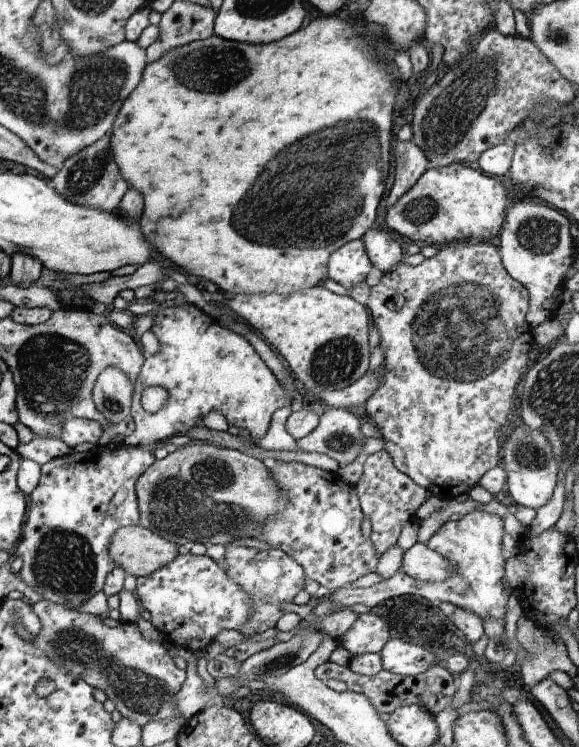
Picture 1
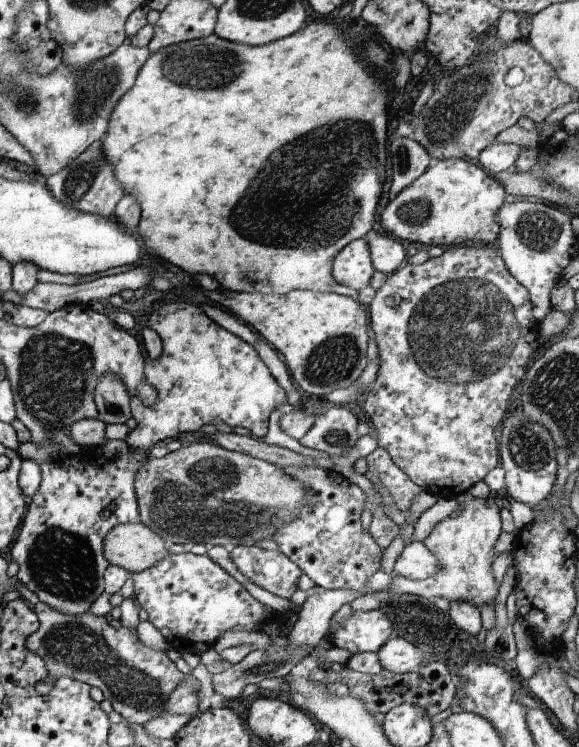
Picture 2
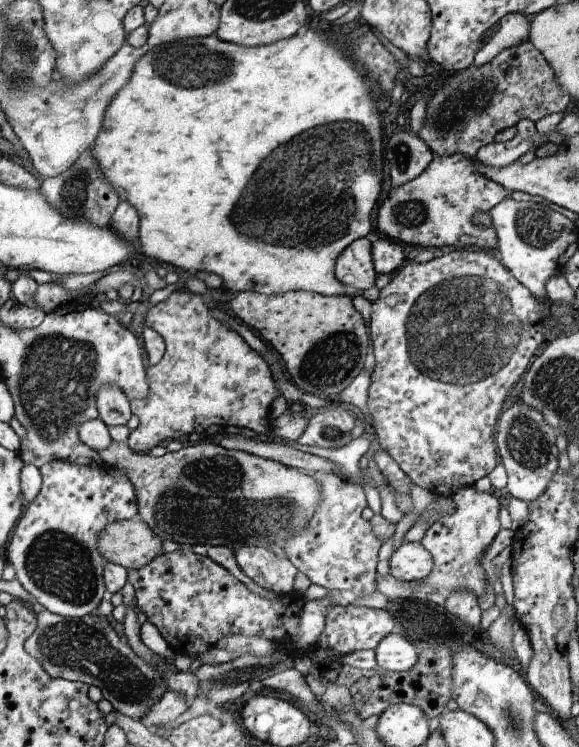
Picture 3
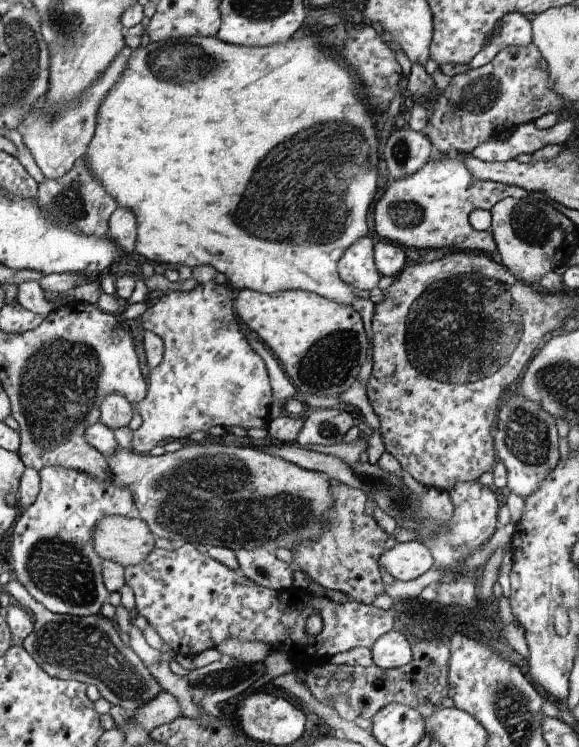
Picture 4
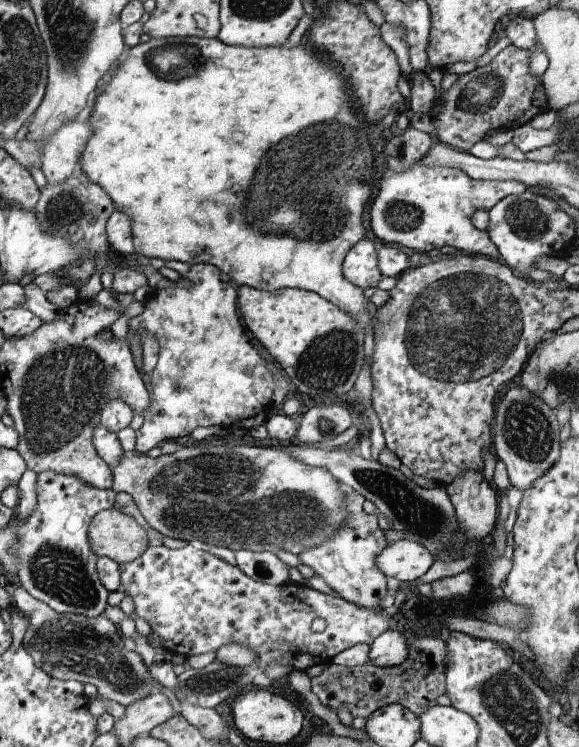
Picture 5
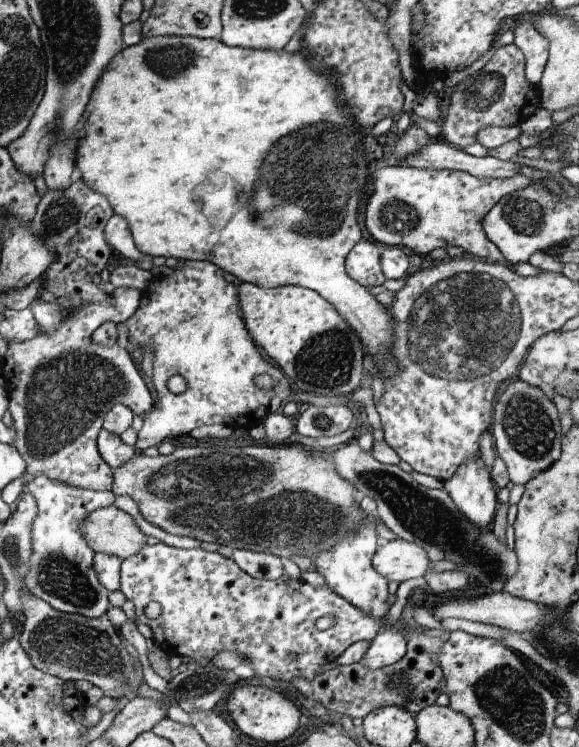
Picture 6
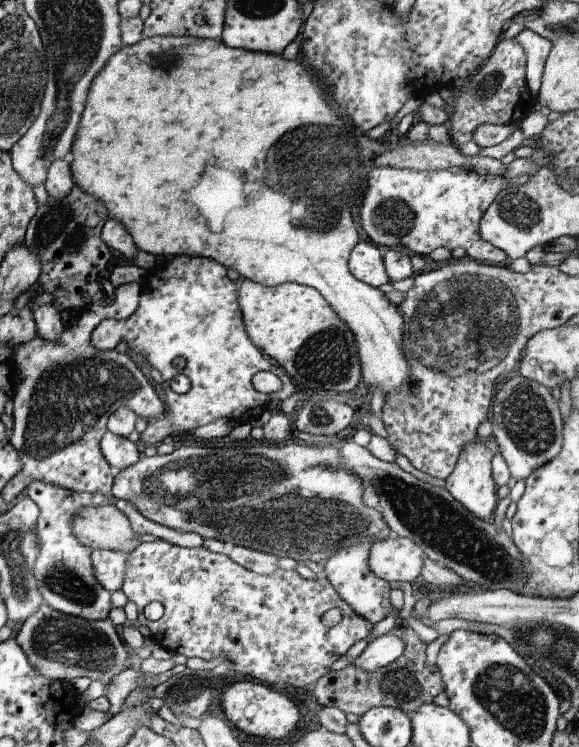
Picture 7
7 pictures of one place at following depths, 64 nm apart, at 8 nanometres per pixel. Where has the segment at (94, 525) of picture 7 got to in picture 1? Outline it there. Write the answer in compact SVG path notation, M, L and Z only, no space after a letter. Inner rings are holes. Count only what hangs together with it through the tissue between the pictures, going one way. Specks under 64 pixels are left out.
M140 524L120 527L112 535L109 552L116 566L141 577L157 571L178 556L178 545Z

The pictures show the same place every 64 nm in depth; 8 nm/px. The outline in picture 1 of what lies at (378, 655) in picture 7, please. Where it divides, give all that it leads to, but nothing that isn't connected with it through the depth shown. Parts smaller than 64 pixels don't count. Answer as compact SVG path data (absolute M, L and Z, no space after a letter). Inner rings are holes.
M392 637L379 653L383 669L396 674L422 674L436 664L437 660L434 654L423 646L414 646L396 637Z

